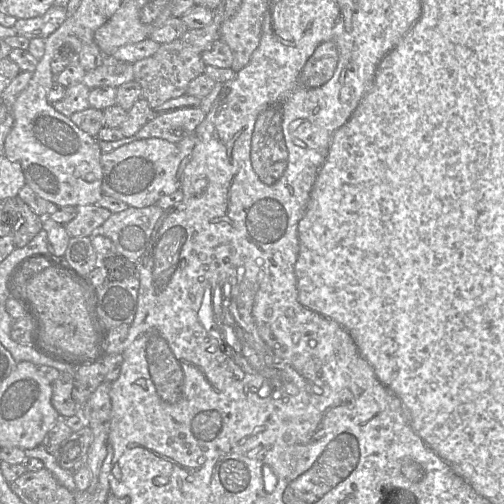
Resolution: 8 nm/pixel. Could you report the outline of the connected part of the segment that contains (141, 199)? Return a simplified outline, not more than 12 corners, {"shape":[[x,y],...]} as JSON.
{"shape":[[177,144],[102,153],[103,195],[147,207],[180,188]]}

